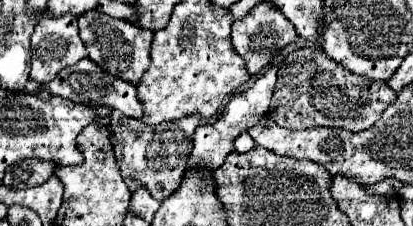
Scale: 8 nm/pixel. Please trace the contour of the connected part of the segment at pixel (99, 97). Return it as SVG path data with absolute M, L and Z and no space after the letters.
M88 57L78 61L74 67L66 67L62 69L52 81L42 83L40 87L44 87L46 91L50 91L52 95L60 95L66 99L72 99L76 103L84 103L84 105L92 105L92 107L110 107L110 109L118 109L122 111L126 117L134 117L134 119L142 119L144 109L142 109L142 101L136 95L136 87L128 81L122 81L106 71L102 71L94 61L90 61Z

